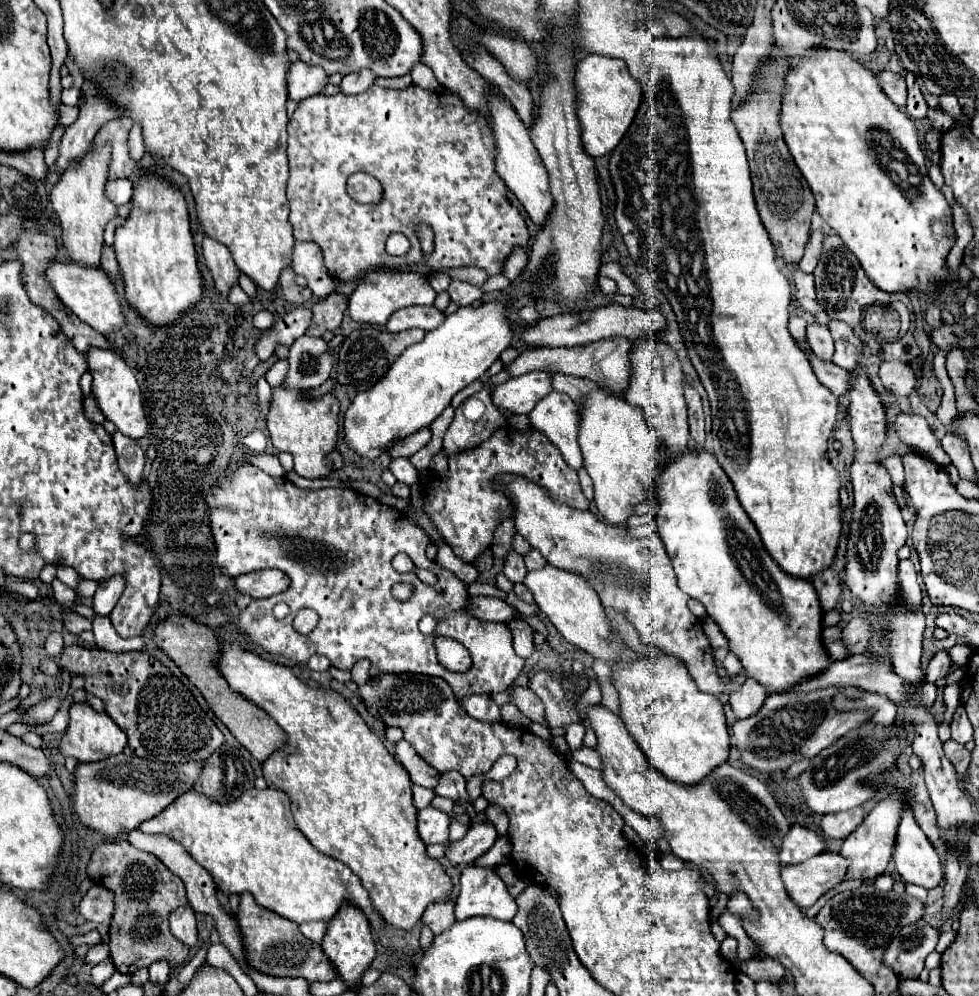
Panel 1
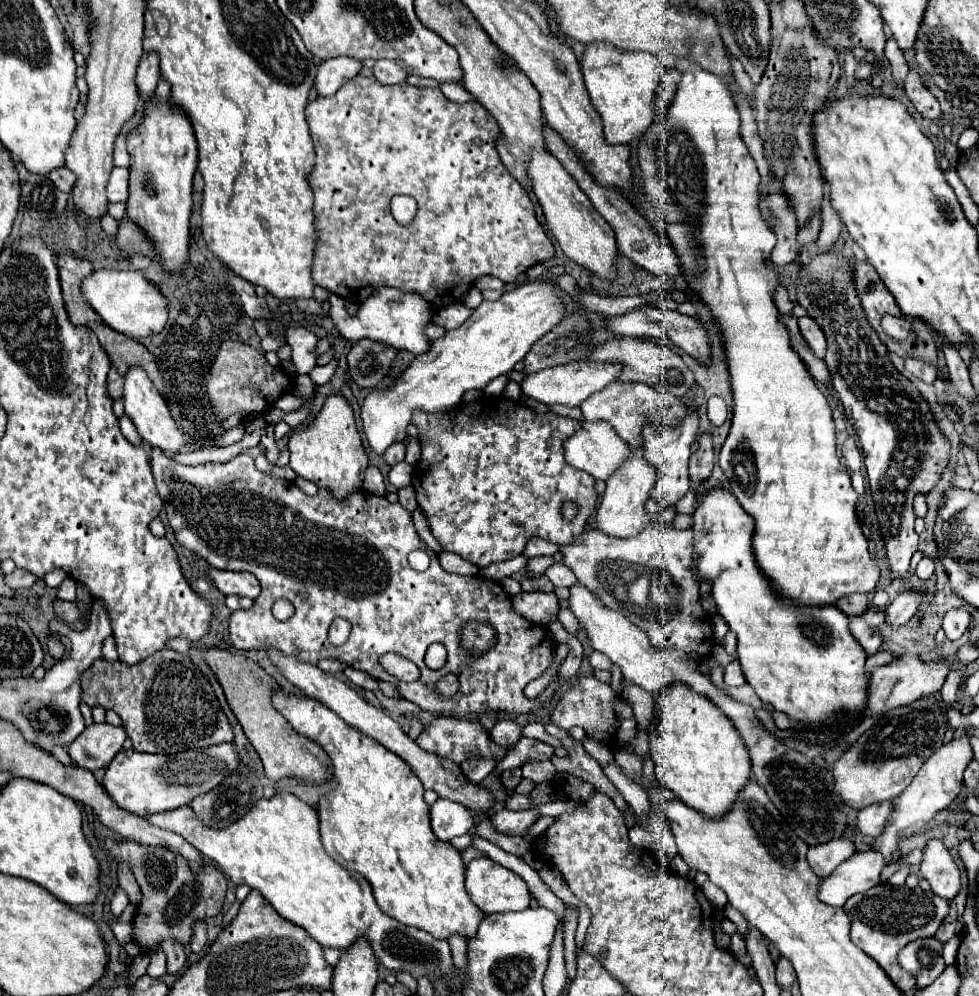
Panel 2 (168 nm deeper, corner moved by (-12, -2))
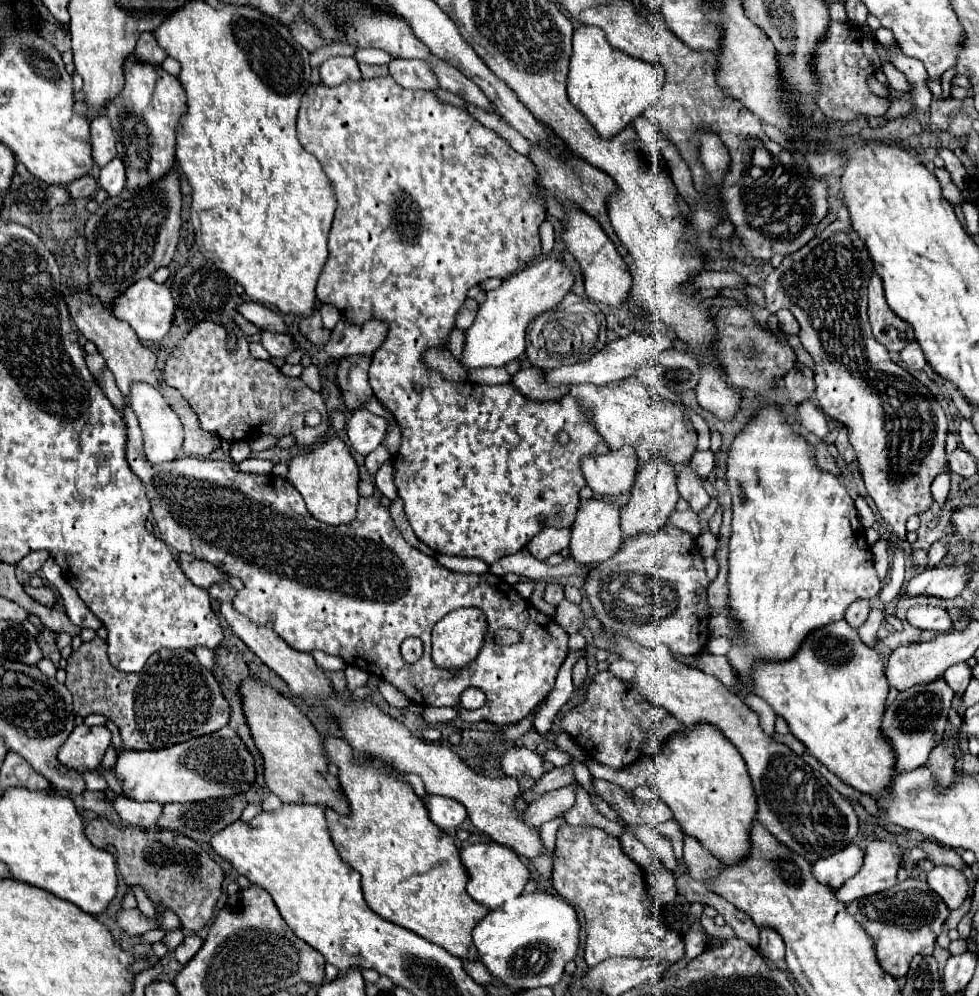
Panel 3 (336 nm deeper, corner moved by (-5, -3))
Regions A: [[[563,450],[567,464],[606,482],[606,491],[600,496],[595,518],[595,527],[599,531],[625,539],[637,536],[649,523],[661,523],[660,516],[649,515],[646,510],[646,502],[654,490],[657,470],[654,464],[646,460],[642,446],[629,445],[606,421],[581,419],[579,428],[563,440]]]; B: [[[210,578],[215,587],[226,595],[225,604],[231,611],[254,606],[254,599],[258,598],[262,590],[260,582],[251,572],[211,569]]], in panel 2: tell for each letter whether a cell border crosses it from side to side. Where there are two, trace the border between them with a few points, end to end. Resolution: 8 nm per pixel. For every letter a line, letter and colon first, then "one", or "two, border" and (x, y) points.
A: two, border (630, 445), (629, 453), (625, 459), (605, 481)
B: two, border (226, 596), (233, 594), (253, 599)

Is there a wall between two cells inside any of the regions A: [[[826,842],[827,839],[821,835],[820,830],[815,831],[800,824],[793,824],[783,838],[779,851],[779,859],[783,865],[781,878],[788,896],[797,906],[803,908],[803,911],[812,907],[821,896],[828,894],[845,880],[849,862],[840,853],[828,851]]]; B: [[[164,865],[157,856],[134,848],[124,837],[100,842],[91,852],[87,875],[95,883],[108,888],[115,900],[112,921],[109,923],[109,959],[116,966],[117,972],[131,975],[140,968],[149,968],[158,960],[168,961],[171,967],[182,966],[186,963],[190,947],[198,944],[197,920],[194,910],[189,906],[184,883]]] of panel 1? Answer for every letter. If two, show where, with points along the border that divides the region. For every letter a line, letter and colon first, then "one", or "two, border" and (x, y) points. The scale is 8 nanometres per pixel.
A: two, border (827, 851), (797, 864), (783, 865)
B: two, border (188, 905), (178, 907), (168, 917), (168, 926), (170, 932), (189, 947)

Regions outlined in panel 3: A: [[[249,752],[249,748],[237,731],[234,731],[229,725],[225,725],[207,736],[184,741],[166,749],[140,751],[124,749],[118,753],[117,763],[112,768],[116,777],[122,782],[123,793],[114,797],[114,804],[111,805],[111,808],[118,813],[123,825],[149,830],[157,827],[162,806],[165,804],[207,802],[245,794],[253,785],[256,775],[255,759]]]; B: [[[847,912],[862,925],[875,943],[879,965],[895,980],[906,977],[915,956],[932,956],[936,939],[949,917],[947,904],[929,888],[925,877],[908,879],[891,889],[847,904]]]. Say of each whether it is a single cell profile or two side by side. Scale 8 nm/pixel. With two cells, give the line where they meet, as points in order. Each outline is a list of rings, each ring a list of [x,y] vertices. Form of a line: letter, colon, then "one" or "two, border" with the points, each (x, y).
A: two, border (122, 794), (139, 801), (156, 801), (161, 806)
B: one

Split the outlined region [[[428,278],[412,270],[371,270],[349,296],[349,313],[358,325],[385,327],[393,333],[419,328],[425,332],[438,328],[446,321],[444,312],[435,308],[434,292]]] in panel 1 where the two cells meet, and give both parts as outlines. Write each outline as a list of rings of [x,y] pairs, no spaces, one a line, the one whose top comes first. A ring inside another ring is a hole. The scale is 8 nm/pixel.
[[[371,270],[349,296],[350,317],[358,325],[386,327],[393,312],[397,310],[409,306],[433,305],[437,296],[434,291],[428,278],[415,271]]]
[[[417,305],[402,308],[393,312],[385,330],[393,333],[419,328],[425,332],[438,328],[446,321],[444,312],[435,308],[434,305]]]

